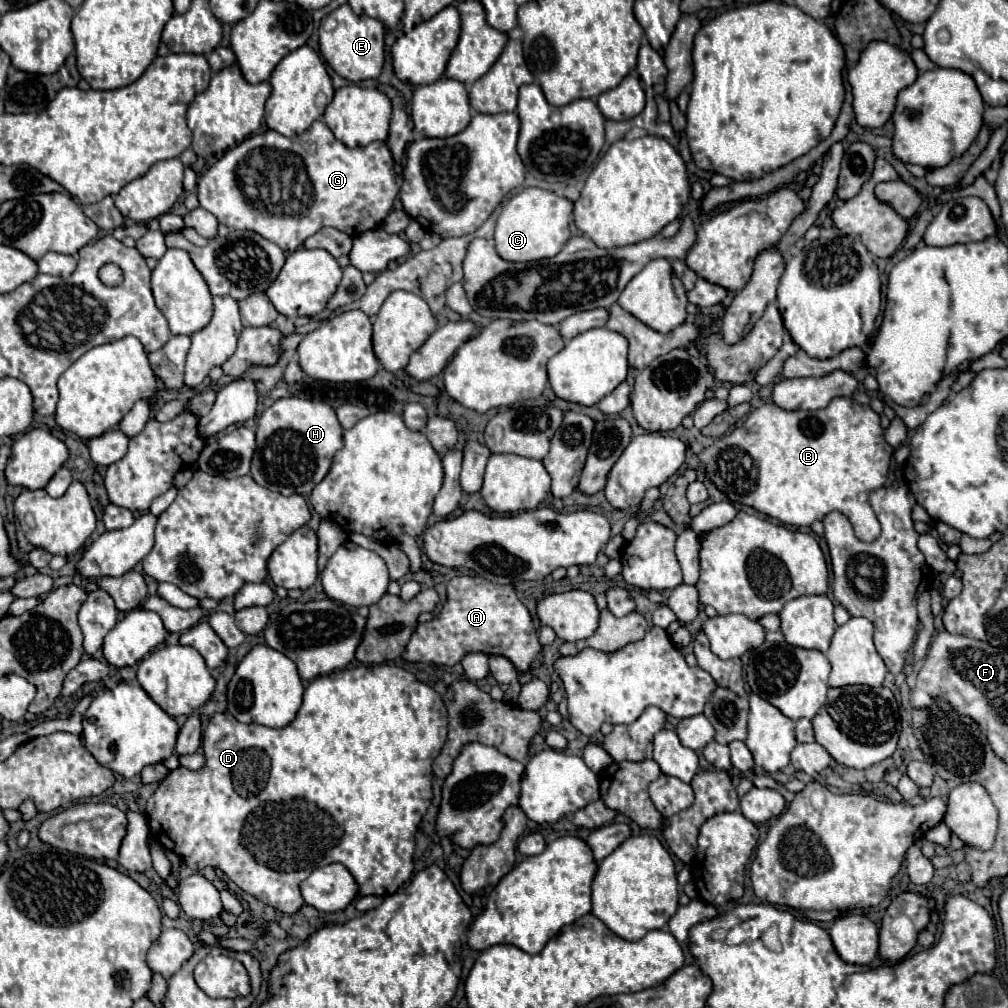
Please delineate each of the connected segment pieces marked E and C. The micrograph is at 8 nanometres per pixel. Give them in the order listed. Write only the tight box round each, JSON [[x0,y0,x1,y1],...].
[[320,5,384,81],[496,187,572,261]]

